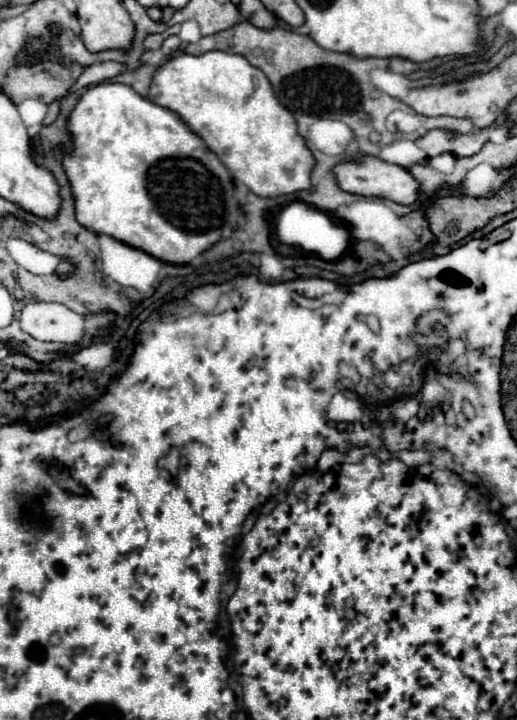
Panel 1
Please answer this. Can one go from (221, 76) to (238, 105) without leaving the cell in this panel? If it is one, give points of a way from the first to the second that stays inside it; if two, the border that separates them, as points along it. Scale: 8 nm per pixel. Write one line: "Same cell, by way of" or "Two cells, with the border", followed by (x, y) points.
Same cell, by way of (232, 91)

